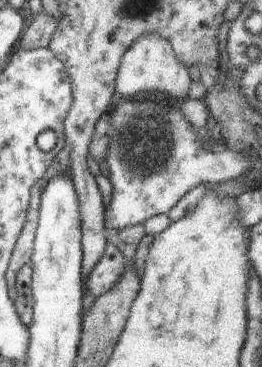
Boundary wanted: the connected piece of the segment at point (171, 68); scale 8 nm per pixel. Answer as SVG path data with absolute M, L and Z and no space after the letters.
M143 34L123 54L115 81L115 92L123 98L133 99L140 99L147 94L169 94L171 99L180 103L187 98L191 83L188 69L177 60L169 40L161 38L159 34Z

